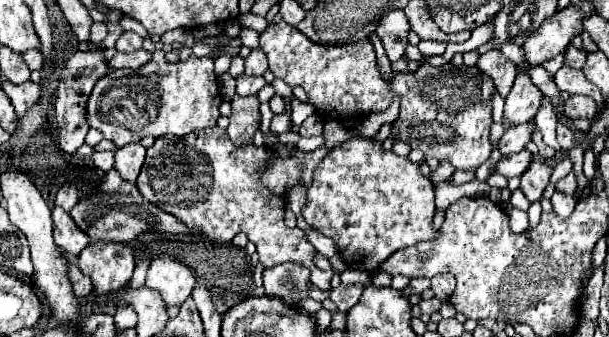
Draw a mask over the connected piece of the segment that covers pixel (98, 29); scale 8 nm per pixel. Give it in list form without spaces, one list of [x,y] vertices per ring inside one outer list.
[[[94,22],[90,32],[90,40],[95,44],[100,44],[108,34],[106,24]]]

